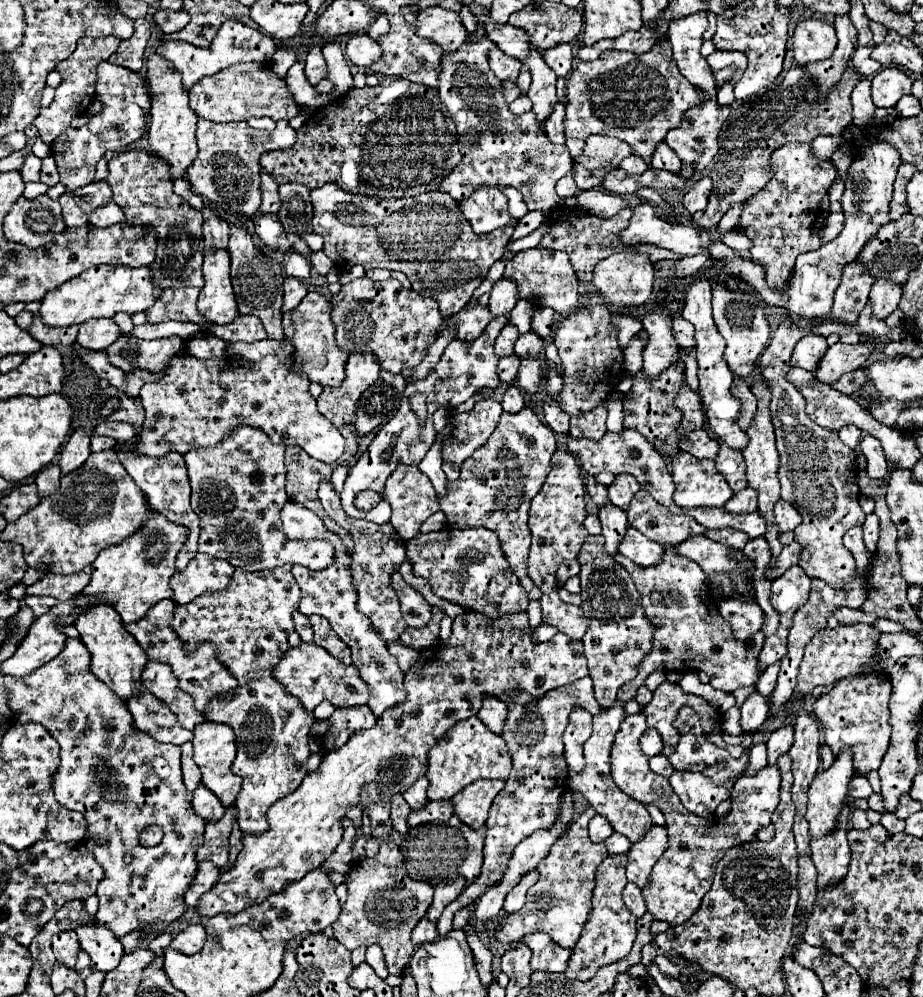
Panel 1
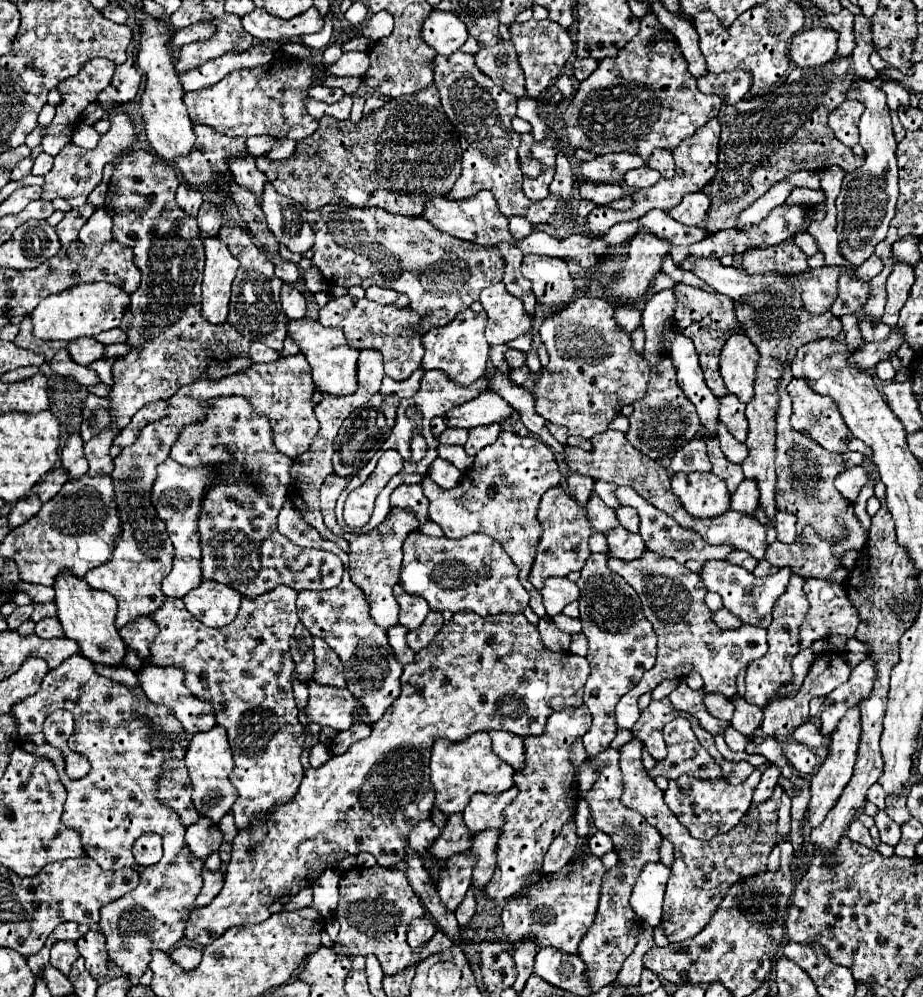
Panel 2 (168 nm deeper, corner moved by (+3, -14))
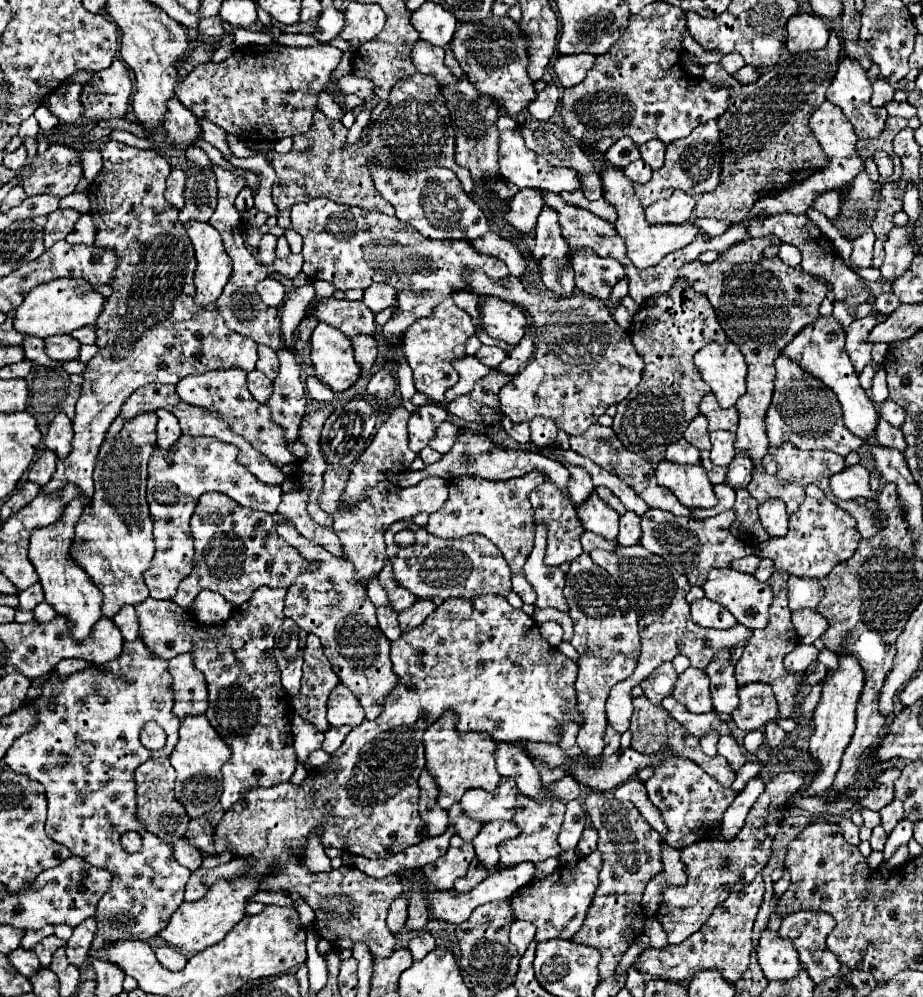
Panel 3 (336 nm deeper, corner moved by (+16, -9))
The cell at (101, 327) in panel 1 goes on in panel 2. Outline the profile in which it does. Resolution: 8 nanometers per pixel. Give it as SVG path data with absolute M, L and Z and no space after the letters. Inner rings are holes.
M77 338L67 344L69 356L81 366L89 366L91 362L103 358L103 348L105 346L95 342L95 338Z

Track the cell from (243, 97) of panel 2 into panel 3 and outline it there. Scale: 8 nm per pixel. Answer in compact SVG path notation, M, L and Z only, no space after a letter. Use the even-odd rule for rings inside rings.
M278 43L270 45L248 45L242 49L236 49L232 57L228 57L222 63L204 63L198 65L180 85L174 89L180 103L190 109L198 119L212 121L220 125L226 133L232 133L244 141L256 141L256 143L276 143L282 137L294 137L300 133L306 133L312 123L312 111L316 103L304 103L304 101L316 101L316 95L326 89L332 71L342 59L342 51L330 45L318 45L318 47L284 47Z

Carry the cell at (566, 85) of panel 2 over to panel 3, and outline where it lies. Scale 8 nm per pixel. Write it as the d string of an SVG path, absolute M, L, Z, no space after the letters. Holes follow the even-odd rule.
M548 83L548 85L538 93L536 101L528 105L528 111L530 111L530 115L536 117L538 121L548 121L548 119L556 113L558 101L560 101L560 89L558 89L558 85Z

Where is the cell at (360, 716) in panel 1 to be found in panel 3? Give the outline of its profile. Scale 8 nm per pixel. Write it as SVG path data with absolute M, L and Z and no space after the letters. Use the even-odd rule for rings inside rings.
M330 727L324 735L326 735L326 739L324 739L324 743L322 743L322 749L326 751L326 753L334 753L340 745L342 745L342 741L344 741L344 737L350 733L350 727Z

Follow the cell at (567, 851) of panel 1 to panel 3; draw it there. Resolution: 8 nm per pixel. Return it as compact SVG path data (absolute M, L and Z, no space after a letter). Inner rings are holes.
M598 851L586 855L576 863L576 869L568 869L568 865L558 865L554 873L550 873L546 879L532 881L524 885L524 889L518 889L510 899L510 907L514 913L514 919L526 919L536 925L536 941L548 941L548 939L572 939L574 933L582 927L586 911L592 903L596 883L598 883L598 871L602 867L602 857Z

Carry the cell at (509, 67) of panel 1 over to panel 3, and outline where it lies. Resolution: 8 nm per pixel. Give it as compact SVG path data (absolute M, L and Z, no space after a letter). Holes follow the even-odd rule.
M486 17L482 23L462 23L452 39L452 51L462 71L482 95L490 95L508 115L522 113L536 97L534 81L528 77L526 41L520 37L518 25L510 17Z

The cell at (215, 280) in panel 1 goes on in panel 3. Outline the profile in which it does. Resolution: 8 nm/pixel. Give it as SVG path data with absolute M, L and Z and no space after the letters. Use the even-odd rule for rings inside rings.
M188 221L186 223L188 237L196 251L196 305L210 305L216 303L216 299L222 293L222 287L226 285L230 273L232 273L232 261L224 251L220 233L210 223L200 221Z

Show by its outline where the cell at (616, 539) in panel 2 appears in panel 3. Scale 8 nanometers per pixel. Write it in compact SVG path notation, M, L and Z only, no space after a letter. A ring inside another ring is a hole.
M596 491L590 495L590 499L576 507L578 517L584 525L586 531L592 531L600 537L604 537L606 541L616 541L616 533L618 533L618 513L614 509L610 509L598 495Z

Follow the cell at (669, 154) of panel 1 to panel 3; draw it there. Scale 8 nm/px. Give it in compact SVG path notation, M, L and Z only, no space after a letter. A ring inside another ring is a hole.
M648 141L644 145L638 147L640 149L640 155L642 159L652 167L652 169L660 169L662 163L664 163L664 151L666 151L666 145L662 141Z

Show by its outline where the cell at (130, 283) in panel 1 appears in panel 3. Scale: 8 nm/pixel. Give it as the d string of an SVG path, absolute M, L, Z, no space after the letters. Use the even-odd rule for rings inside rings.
M56 279L52 283L44 283L34 287L22 305L14 313L14 327L22 335L34 337L52 337L60 333L72 333L74 329L96 325L96 319L104 311L104 297L84 279Z

